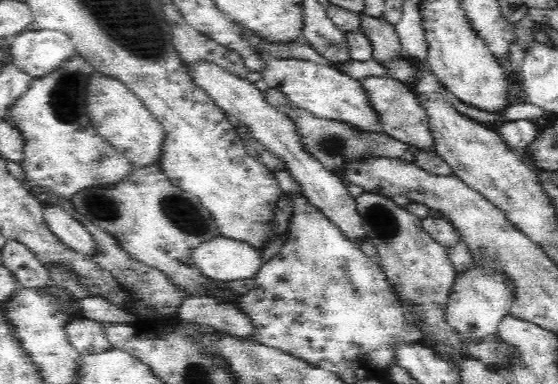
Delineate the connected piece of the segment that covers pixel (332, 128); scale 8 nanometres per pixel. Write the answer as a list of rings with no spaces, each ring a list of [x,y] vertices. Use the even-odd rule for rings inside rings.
[[[273,88],[265,90],[262,95],[272,109],[283,114],[293,124],[293,132],[305,154],[311,156],[315,162],[321,164],[321,168],[339,178],[346,186],[351,183],[350,179],[346,177],[346,172],[350,170],[350,167],[346,167],[346,165],[354,166],[354,164],[362,164],[366,160],[378,160],[378,158],[399,159],[408,148],[406,144],[390,135],[373,136],[373,134],[360,132],[345,122],[316,118],[293,105],[286,96],[278,94]]]

